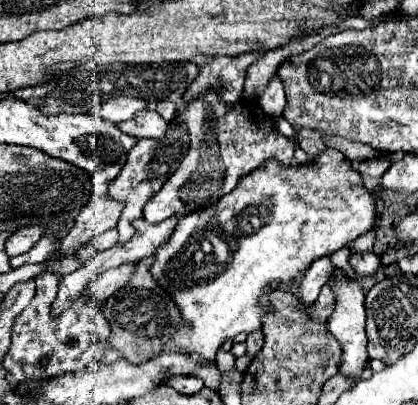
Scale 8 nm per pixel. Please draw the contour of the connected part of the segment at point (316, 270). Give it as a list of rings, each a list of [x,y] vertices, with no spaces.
[[[325,256],[317,262],[313,262],[313,266],[309,266],[309,270],[305,272],[303,276],[303,282],[301,282],[301,300],[305,304],[313,304],[323,288],[323,284],[329,280],[329,274],[333,272],[333,264],[331,264],[331,258]]]

